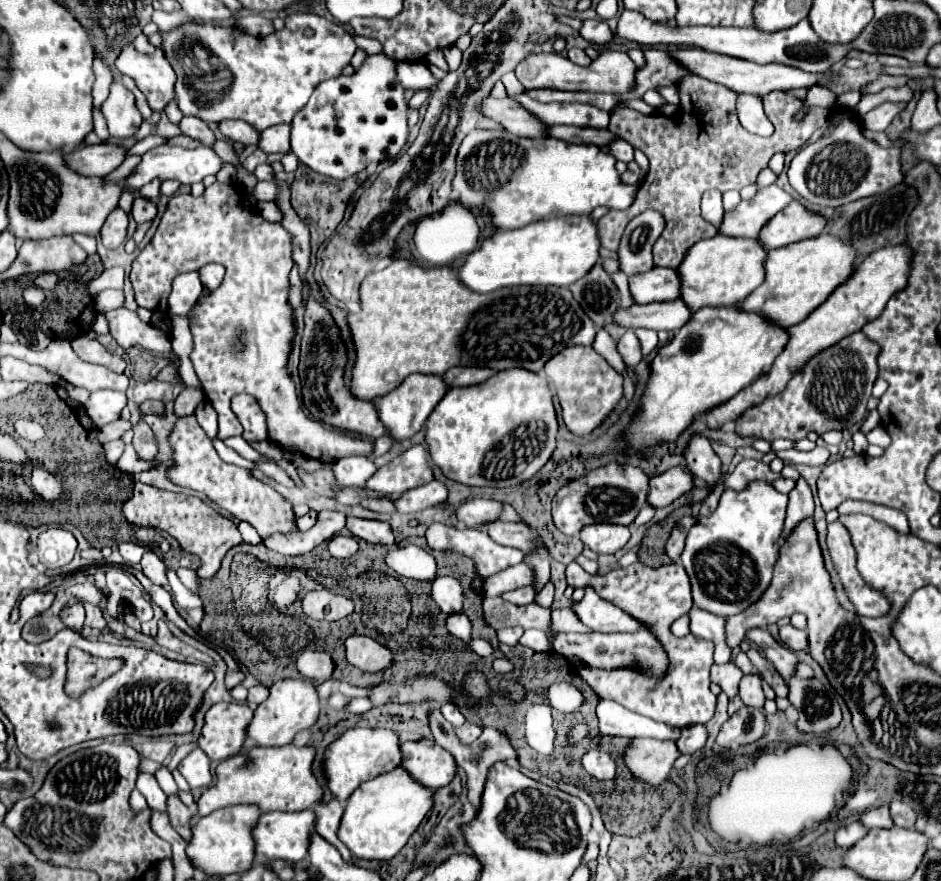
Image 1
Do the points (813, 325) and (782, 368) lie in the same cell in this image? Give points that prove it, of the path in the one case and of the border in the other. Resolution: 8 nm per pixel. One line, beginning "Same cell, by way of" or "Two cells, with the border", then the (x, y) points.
Same cell, by way of (782, 367)

